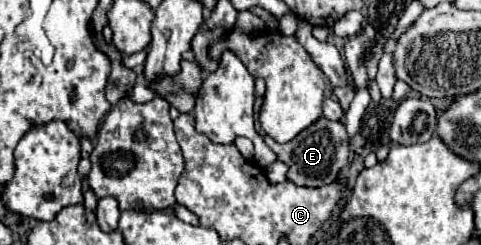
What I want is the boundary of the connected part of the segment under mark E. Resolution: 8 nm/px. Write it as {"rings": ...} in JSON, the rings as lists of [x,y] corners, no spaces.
{"rings":[[[320,117],[318,121],[314,121],[314,125],[306,127],[302,133],[298,133],[298,137],[294,137],[284,145],[276,143],[268,135],[264,135],[264,143],[278,155],[280,161],[288,163],[290,167],[288,179],[294,181],[296,185],[308,185],[308,187],[322,187],[332,183],[340,175],[350,155],[346,127],[342,125],[342,121],[330,121],[326,117]]]}

